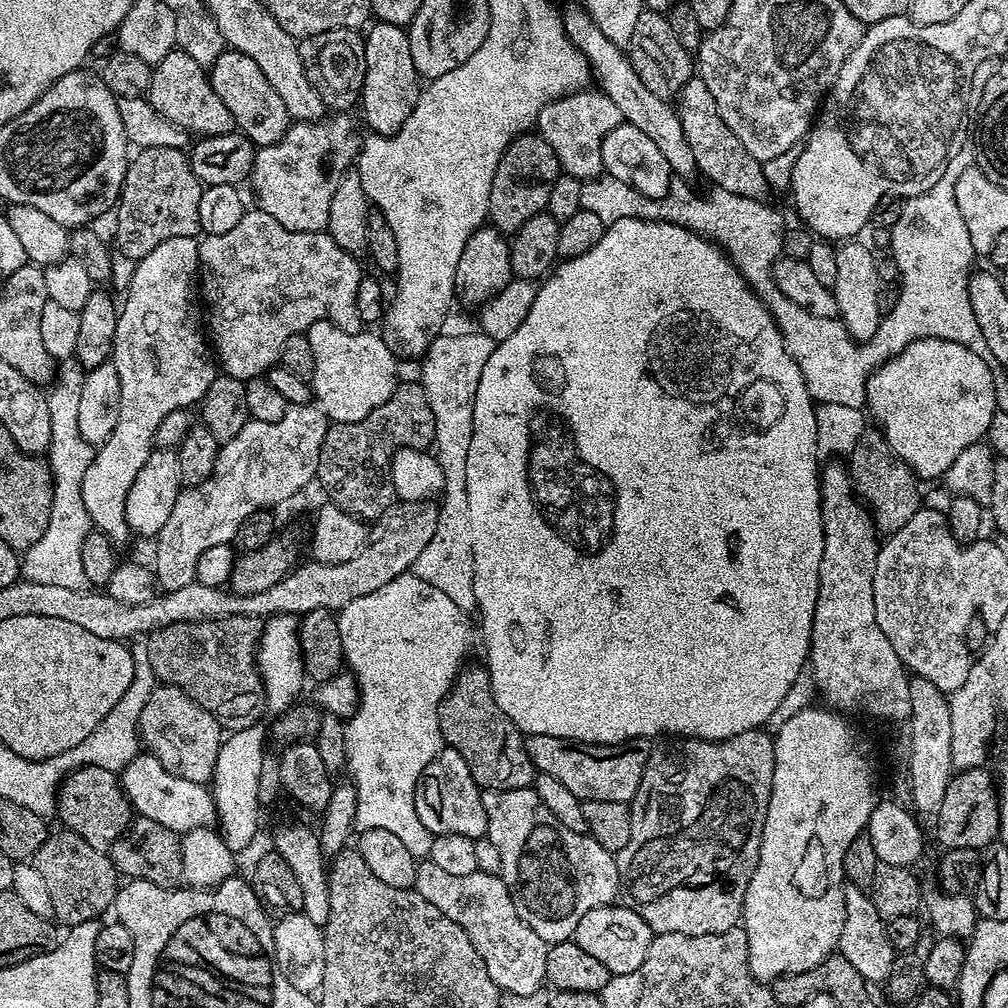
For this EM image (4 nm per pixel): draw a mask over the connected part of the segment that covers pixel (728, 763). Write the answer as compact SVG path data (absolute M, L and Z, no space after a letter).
M755 728L754 730L746 730L746 734L734 734L734 738L726 738L725 740L694 740L691 738L680 738L675 742L664 742L659 746L653 747L650 758L646 762L646 770L642 774L642 782L638 786L636 796L630 801L630 811L632 813L632 821L630 822L630 842L626 842L626 846L621 852L615 853L616 865L618 866L618 874L620 875L620 890L622 893L623 903L630 909L634 910L634 914L638 914L638 918L642 918L651 926L653 933L659 934L669 932L670 934L690 934L697 936L698 934L722 934L726 930L737 927L741 923L744 914L744 899L746 898L746 886L750 886L750 878L756 869L756 863L760 857L760 843L762 842L762 830L766 822L766 810L770 802L770 794L772 793L772 779L774 778L774 750L776 741L767 731Z

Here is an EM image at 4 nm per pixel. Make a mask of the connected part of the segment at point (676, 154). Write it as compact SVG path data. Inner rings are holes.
M577 10L566 16L566 31L569 42L587 58L599 91L606 93L618 106L618 110L622 110L625 121L638 126L642 134L647 134L654 141L654 146L662 150L662 155L666 157L666 162L670 162L672 171L677 177L696 176L698 171L694 150L690 150L690 142L686 142L686 130L682 130L679 111L669 101L658 98L658 94L650 94L650 90L646 90L642 78L638 78L628 58L627 51L621 45L610 42L610 38L606 38L606 34L598 30L592 15L583 10Z

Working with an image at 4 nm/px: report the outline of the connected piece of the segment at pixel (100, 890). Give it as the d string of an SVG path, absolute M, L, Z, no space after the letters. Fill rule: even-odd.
M53 831L46 842L38 846L34 857L38 874L42 874L50 893L54 917L64 926L99 921L99 916L116 903L118 873L112 865L111 855L102 850L94 850L94 846L90 846L90 842L86 842L86 838L77 832L59 831Z

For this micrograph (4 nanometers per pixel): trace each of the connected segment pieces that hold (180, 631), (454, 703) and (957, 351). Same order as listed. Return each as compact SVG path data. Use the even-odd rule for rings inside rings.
M231 616L221 620L203 620L189 624L162 626L147 637L148 657L157 681L182 689L198 706L211 714L221 729L229 733L261 723L265 715L263 679L257 664L257 644L263 634L265 621L258 616Z
M468 666L456 677L452 689L444 695L444 700L438 706L438 726L442 730L445 745L458 750L458 754L462 754L462 759L466 761L466 766L470 766L470 774L480 789L493 792L533 787L538 773L536 767L530 762L530 754L526 754L525 733L516 728L514 722L510 722L510 718L502 714L502 706L494 702L487 667Z
M922 338L910 342L894 358L887 360L881 368L873 372L868 379L866 390L866 412L876 419L875 427L884 436L890 450L899 457L904 464L910 465L921 481L939 481L954 466L954 458L962 454L972 444L979 444L988 435L990 418L994 418L997 411L992 390L992 369L974 350L962 346L958 342L950 342L942 338ZM900 408L928 408L928 432L916 432L909 438L908 444L912 448L903 448L896 441L892 427L900 420Z

